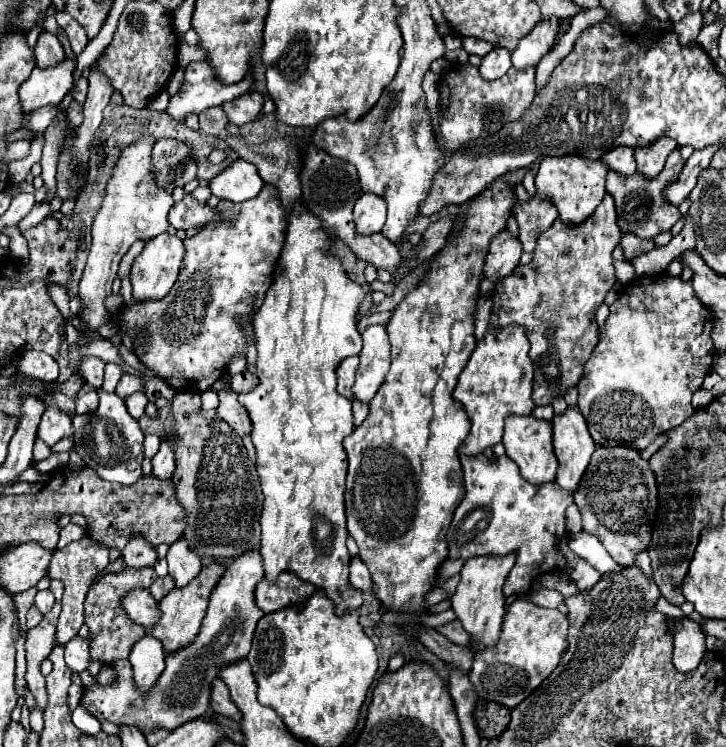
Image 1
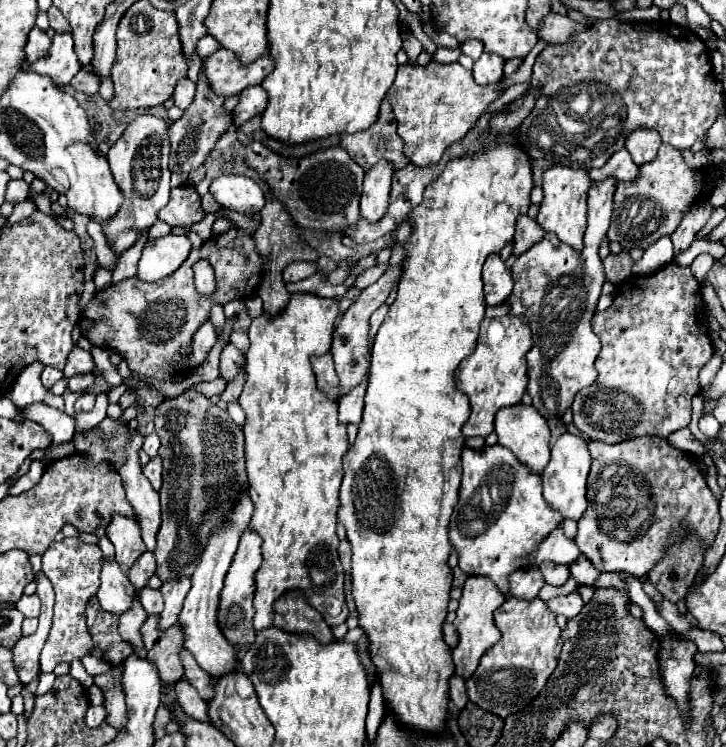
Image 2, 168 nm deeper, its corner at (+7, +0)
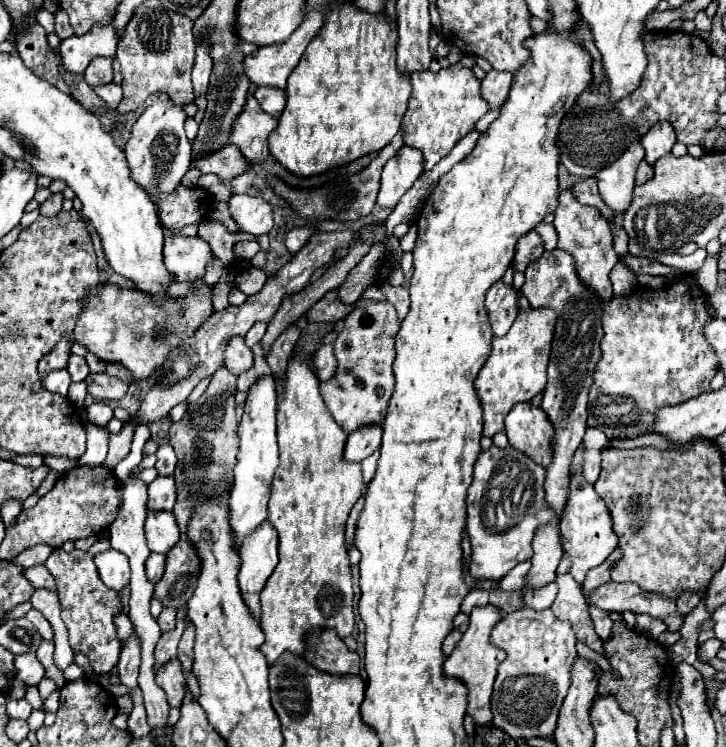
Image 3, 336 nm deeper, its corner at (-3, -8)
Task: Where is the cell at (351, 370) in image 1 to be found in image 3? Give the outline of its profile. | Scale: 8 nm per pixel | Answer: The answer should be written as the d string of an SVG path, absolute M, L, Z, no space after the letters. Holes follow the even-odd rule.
M322 343L322 347L318 347L316 355L314 355L314 371L318 375L320 381L330 381L336 373L336 357L334 357L334 349L332 345Z

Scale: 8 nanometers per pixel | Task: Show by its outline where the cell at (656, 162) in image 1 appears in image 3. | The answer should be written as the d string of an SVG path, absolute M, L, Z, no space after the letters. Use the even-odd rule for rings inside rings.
M658 121L650 127L650 131L642 137L642 147L646 151L648 165L654 165L662 155L670 153L672 145L676 143L674 129L670 129L668 121Z

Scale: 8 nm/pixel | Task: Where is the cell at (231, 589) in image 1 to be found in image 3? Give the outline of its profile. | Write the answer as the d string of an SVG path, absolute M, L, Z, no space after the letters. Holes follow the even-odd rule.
M268 521L258 527L258 533L254 533L254 537L244 541L240 559L240 593L252 617L260 621L260 591L278 563L278 535Z

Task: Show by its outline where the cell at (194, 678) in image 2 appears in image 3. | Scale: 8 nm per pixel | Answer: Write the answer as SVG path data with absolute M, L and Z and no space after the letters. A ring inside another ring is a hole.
M188 623L188 627L186 627L186 631L184 631L184 635L182 635L182 639L180 639L180 645L178 645L178 659L180 659L180 663L182 663L182 667L186 669L186 671L192 671L192 649L194 649L194 627L192 627L192 623Z

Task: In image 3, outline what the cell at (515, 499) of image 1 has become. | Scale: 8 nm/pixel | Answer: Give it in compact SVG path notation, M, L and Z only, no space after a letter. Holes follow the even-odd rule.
M490 447L478 455L474 481L468 487L468 537L472 543L470 575L480 581L500 581L514 565L532 557L532 539L542 525L558 525L554 509L546 503L546 469L514 447Z

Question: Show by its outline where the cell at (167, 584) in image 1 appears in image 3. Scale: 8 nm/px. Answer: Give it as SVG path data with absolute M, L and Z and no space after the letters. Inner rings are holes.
M164 607L160 617L158 617L158 625L162 631L170 631L174 629L176 625L176 609L170 609L170 607Z

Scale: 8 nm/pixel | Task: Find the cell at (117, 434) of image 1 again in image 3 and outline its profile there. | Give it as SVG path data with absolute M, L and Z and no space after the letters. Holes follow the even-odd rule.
M152 511L146 513L146 539L150 551L166 553L170 551L180 537L176 519L170 511Z

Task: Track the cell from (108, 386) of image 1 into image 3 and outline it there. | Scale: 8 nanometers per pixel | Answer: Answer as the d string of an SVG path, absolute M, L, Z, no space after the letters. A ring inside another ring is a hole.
M85 421L86 427L86 453L78 459L80 465L90 465L90 467L98 467L104 463L106 453L108 453L108 435L110 431L106 427L94 425L94 423Z

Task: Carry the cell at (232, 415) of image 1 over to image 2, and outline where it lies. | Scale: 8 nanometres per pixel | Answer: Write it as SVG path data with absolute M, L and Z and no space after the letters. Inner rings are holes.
M242 369L242 373L238 373L232 381L228 381L228 385L226 385L224 393L222 393L222 401L224 401L224 403L230 403L230 401L238 399L240 393L242 393L242 385L244 385L244 381L246 381L246 371Z

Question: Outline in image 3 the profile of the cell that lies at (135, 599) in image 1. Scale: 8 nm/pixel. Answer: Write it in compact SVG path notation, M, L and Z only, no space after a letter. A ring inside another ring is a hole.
M108 549L104 553L98 553L94 557L94 563L98 567L100 579L114 591L122 591L124 587L128 587L128 579L130 579L130 565L126 561L124 553L118 553L114 549Z

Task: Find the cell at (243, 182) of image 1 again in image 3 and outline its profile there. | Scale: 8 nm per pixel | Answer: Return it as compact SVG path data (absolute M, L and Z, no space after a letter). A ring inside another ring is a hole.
M232 195L228 201L230 215L238 223L240 231L262 235L272 229L272 205L262 197Z

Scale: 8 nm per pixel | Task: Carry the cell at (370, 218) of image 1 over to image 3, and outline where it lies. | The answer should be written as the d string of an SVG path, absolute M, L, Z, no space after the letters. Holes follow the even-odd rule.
M404 145L382 169L376 205L384 209L394 209L400 197L412 187L420 173L422 173L422 155L416 149Z

